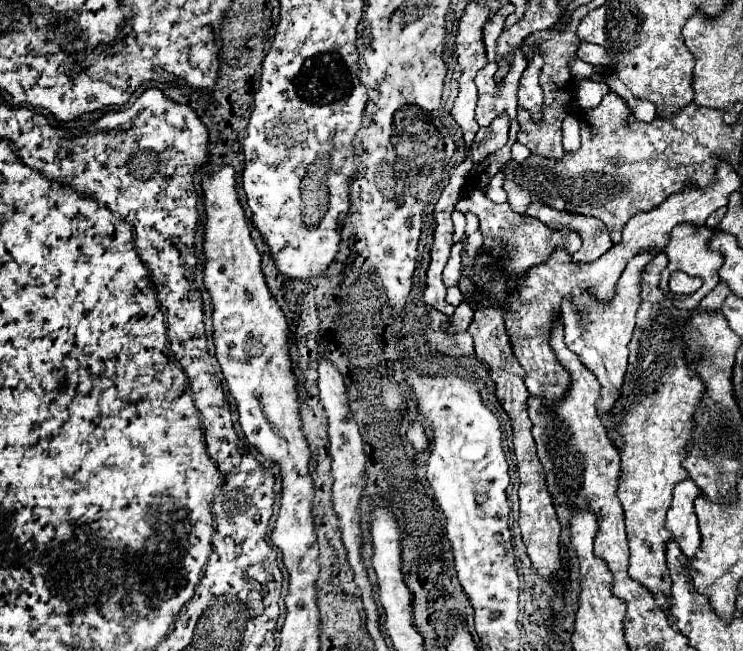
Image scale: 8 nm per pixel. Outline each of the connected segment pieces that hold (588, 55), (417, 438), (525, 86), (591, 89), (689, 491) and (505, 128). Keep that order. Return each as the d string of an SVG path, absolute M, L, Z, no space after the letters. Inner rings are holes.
M581 43L581 47L577 49L577 57L585 63L593 63L593 65L603 65L607 71L613 71L613 59L607 55L605 47L601 45L593 45L593 43Z
M413 423L413 425L409 427L409 431L407 431L407 437L409 437L409 441L411 441L419 451L427 449L427 445L429 445L429 441L427 441L427 437L425 437L425 431L423 431L421 423Z
M535 55L533 59L529 59L521 79L519 79L519 109L525 109L531 113L535 123L541 123L541 115L543 115L543 89L539 85L539 73L543 67L543 57Z
M583 79L577 83L577 107L581 111L587 111L587 109L593 109L593 105L599 105L603 95L609 93L609 87L605 83L597 83L597 81L589 81L589 79Z
M690 478L684 479L674 489L673 500L666 515L666 525L687 557L695 557L701 547L694 500L702 494Z
M499 117L495 119L489 127L481 127L475 135L475 141L471 143L471 151L469 157L473 161L483 161L487 155L495 153L497 149L501 149L505 145L505 139L509 135L509 121L507 117Z

